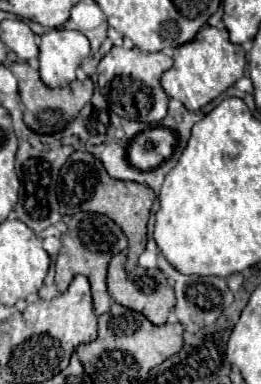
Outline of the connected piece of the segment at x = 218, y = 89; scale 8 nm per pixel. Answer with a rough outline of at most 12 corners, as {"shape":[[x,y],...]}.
{"shape":[[203,27],[161,85],[189,111],[243,77],[243,47]]}

